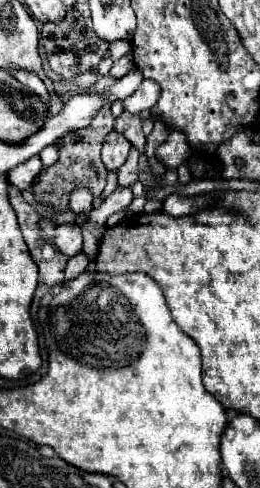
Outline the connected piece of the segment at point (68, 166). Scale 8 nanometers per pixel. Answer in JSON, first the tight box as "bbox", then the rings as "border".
{"bbox":[35,106,115,212],"border":[[[111,106],[101,108],[99,114],[93,118],[93,122],[87,128],[75,130],[71,134],[65,134],[65,146],[59,152],[59,160],[41,172],[39,184],[35,186],[35,200],[51,206],[55,212],[63,212],[69,208],[69,192],[75,186],[87,186],[95,196],[99,196],[105,188],[105,178],[107,178],[107,168],[101,162],[101,144],[103,138],[113,130],[115,116],[111,114]]]}

